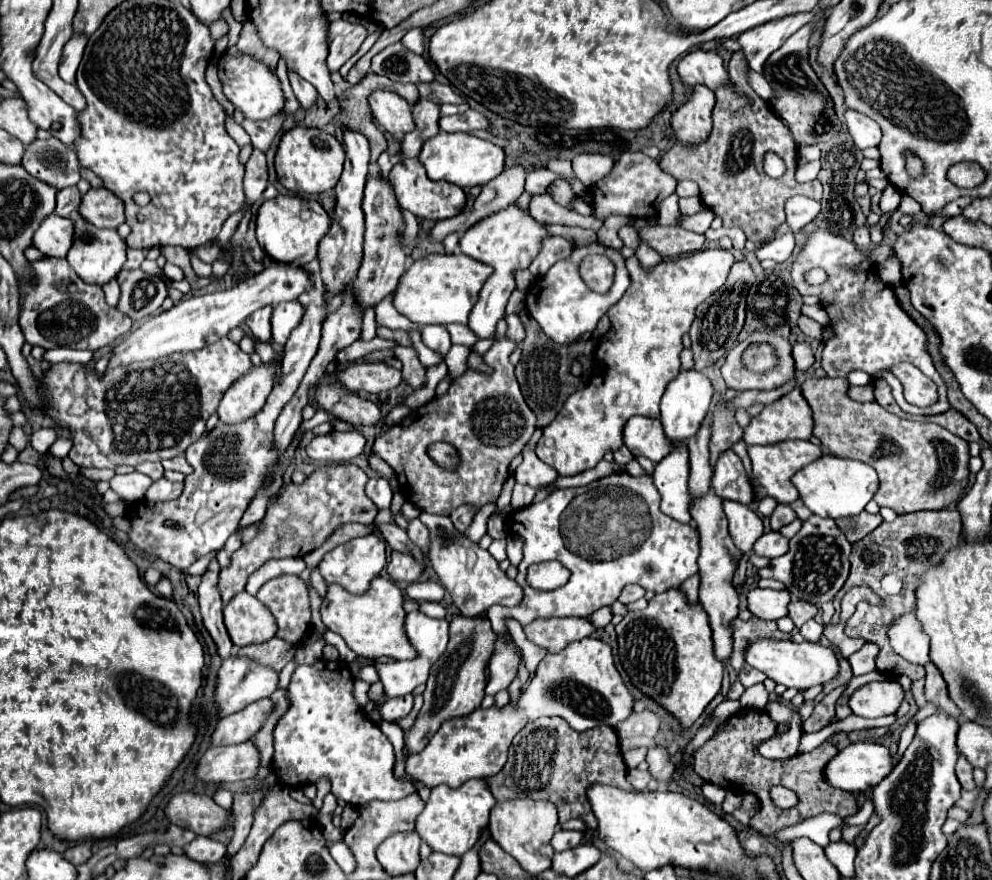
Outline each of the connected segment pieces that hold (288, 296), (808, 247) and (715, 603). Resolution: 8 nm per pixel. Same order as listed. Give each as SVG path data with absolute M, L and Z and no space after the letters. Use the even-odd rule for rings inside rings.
M274 263L266 267L262 273L252 275L246 281L234 285L232 289L200 293L200 295L182 299L172 309L148 317L144 325L140 325L136 331L132 331L122 341L118 341L112 349L108 367L116 369L116 367L140 363L140 361L160 359L172 353L188 353L188 351L202 349L214 343L216 339L228 335L230 329L242 327L246 317L256 309L260 309L262 305L274 305L274 301L292 301L308 287L310 287L310 277L304 271L304 267Z
M814 229L806 237L806 243L792 265L792 281L794 281L794 287L800 291L800 295L818 295L820 305L828 313L826 327L832 329L834 333L834 337L824 341L824 351L822 351L822 367L826 369L828 377L848 377L850 371L860 369L860 371L866 371L870 377L884 379L890 385L892 395L902 411L912 415L946 413L950 409L950 403L946 399L946 383L942 381L940 373L934 367L932 357L926 351L928 337L922 331L922 327L918 327L916 321L900 307L894 295L894 289L878 277L876 265L884 263L892 255L894 255L894 249L886 243L880 243L868 255L868 253L862 253L852 241L846 241L844 237L836 237L826 229ZM864 261L870 263L868 269L858 267ZM810 267L826 269L828 279L818 287L810 287L808 283L804 283L804 273ZM902 361L916 365L926 377L930 377L938 385L938 395L940 395L938 403L934 403L932 407L920 409L910 405L904 399L902 383L894 377L892 371L888 371L888 367Z
M710 489L706 495L694 499L694 505L690 507L690 515L694 521L698 521L698 533L700 533L700 603L704 611L710 617L710 625L714 631L714 655L718 661L726 663L732 653L732 627L730 621L738 615L738 593L732 587L732 575L736 571L736 565L740 561L740 553L730 541L728 535L728 519L722 511L722 499Z

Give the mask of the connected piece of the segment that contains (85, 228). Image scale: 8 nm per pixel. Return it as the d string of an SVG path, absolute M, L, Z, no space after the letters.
M78 211L72 215L74 219L74 237L72 237L72 249L66 255L66 261L70 267L86 281L86 283L98 283L104 285L112 277L116 277L126 261L126 243L114 229L98 229L92 223L88 223Z

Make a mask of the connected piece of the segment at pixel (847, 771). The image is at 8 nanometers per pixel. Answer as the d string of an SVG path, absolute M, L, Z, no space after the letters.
M856 741L826 765L826 781L838 789L856 793L876 787L896 761L888 747L874 741Z

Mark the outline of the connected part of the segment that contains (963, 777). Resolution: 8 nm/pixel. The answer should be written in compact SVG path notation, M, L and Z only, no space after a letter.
M960 755L960 757L958 757L958 763L956 763L956 777L958 777L962 789L966 789L966 791L972 791L972 789L976 787L974 779L972 779L972 769L974 769L974 767L966 761L966 757Z

